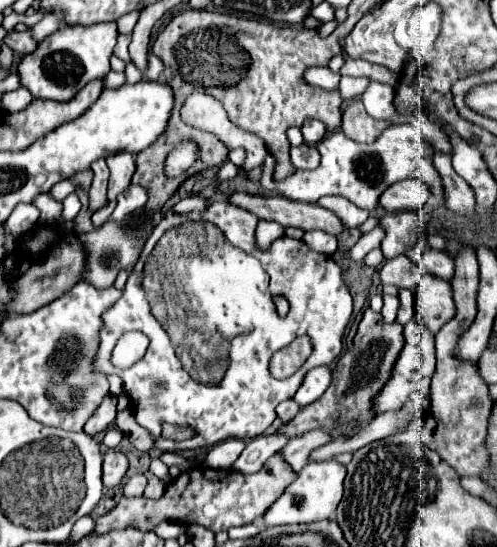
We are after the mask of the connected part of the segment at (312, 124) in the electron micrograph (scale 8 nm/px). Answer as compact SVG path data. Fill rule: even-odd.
M307 119L303 125L301 125L301 133L303 133L303 139L307 145L315 145L317 141L323 139L323 135L327 133L327 127L323 121L319 119Z

